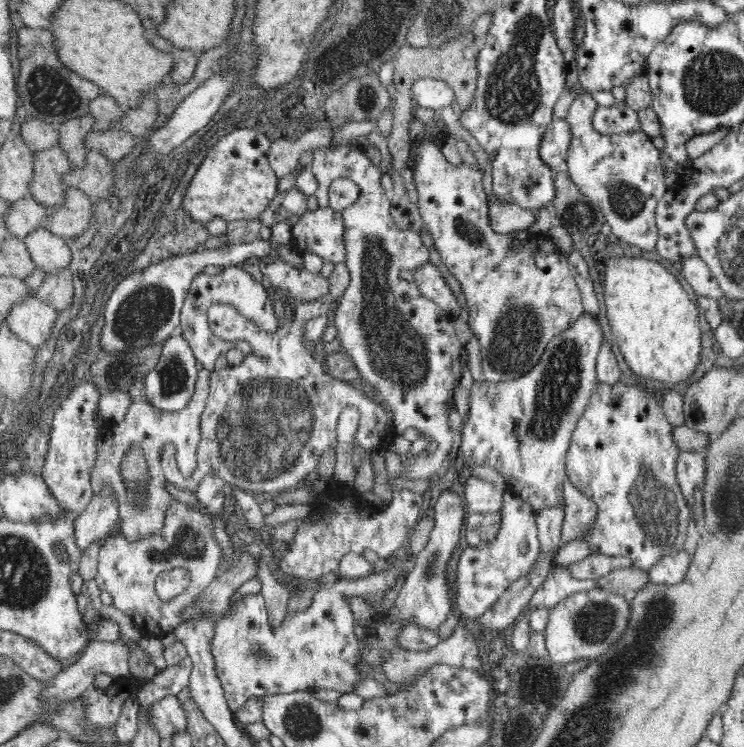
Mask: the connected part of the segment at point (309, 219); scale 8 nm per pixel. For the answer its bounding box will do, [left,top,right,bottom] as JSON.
[291,206,345,264]

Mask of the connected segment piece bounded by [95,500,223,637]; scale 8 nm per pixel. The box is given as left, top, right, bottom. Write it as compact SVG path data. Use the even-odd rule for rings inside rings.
M177 501L171 502L174 505L165 512L160 532L134 542L122 536L120 530L114 529L102 542L98 553L97 585L111 594L114 606L130 616L135 628L147 637L160 637L182 623L184 610L215 578L223 554L216 541L211 518L206 512L196 506L190 508ZM176 567L189 570L190 583L182 593L164 602L154 595L154 581L163 570Z

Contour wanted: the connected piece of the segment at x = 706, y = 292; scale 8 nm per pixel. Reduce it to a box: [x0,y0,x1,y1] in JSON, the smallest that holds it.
[681,256,725,303]

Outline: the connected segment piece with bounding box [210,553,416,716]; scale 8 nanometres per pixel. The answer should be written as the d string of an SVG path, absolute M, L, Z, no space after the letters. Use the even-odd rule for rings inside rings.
M400 553L397 559L394 557L389 560L389 565L387 567L383 567L383 569L378 569L376 572L372 572L370 575L365 577L360 577L357 579L339 579L334 583L333 586L327 586L323 583L318 585L316 591L313 592L313 601L308 609L303 610L302 612L288 612L286 616L283 618L283 622L280 625L280 628L273 628L270 626L268 611L266 610L264 597L261 596L261 593L249 594L248 596L242 598L240 602L236 602L234 605L230 605L222 614L220 619L216 620L216 628L214 628L214 638L212 638L212 655L214 655L214 661L216 661L216 673L218 673L218 679L222 683L222 688L224 689L224 698L228 703L228 707L230 707L230 711L234 716L234 712L238 712L239 708L243 706L243 704L250 699L254 699L256 697L263 697L270 694L282 693L291 693L298 691L312 691L314 689L334 689L340 694L342 693L353 693L353 685L361 679L360 673L357 671L356 663L358 660L366 660L369 664L374 665L376 667L381 667L383 663L382 658L385 659L389 654L366 654L366 658L360 656L358 658L358 654L356 654L356 650L358 650L358 640L356 638L348 638L350 634L352 634L352 611L350 611L350 606L348 605L348 596L360 596L363 600L369 604L378 604L382 598L384 598L384 594L386 594L386 590L390 590L394 584L396 584L396 578L400 578L400 574L403 576L408 576L412 570L414 570L414 566L416 564L416 556L414 555L406 555L405 557Z

